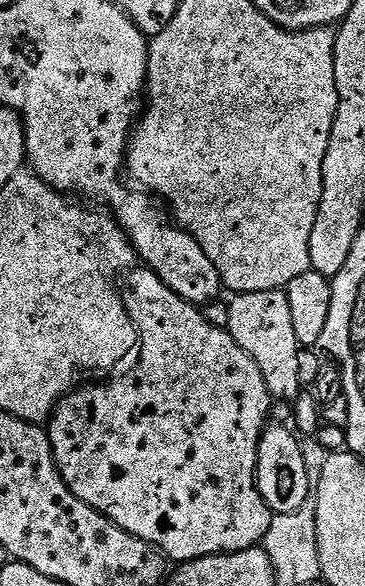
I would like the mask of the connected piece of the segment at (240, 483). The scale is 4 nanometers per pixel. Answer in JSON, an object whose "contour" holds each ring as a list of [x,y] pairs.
{"contour":[[[149,268],[138,269],[131,269],[125,275],[126,283],[123,281],[120,286],[126,311],[130,313],[130,319],[137,326],[140,335],[138,363],[135,364],[131,374],[126,374],[115,382],[102,382],[99,386],[83,385],[75,389],[67,394],[54,409],[48,422],[48,433],[60,476],[64,484],[68,484],[72,493],[80,500],[84,500],[84,504],[96,508],[96,512],[100,512],[120,528],[124,528],[124,532],[161,550],[171,563],[191,562],[213,554],[235,554],[241,550],[257,547],[266,537],[272,517],[256,485],[258,441],[261,440],[262,431],[268,425],[266,417],[269,416],[270,405],[272,405],[270,393],[264,384],[264,376],[260,376],[260,368],[256,368],[248,352],[244,352],[244,348],[236,344],[229,330],[210,324],[199,307],[193,302],[185,302],[183,298],[176,296],[176,292],[172,292],[172,288],[168,288],[168,284],[164,284],[164,280],[160,280],[160,276],[156,276]]]}

